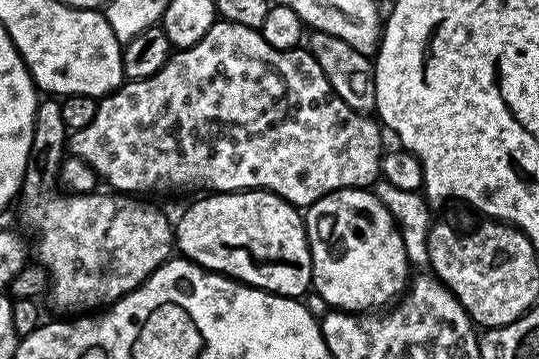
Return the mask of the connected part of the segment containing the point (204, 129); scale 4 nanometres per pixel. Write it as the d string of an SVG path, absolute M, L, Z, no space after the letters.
M218 20L213 23L207 36L203 36L203 40L199 40L194 46L188 46L186 50L177 50L170 54L167 64L159 72L155 72L155 76L147 76L143 80L134 82L126 80L115 92L100 99L95 112L95 120L91 120L87 128L79 128L70 133L67 150L72 157L87 160L87 164L91 164L98 179L104 185L105 182L109 185L106 187L117 192L128 192L133 196L140 195L140 190L153 190L156 186L165 186L170 182L173 186L186 186L189 190L201 190L197 192L232 194L235 190L270 190L272 194L278 194L295 207L308 208L323 196L336 190L369 188L378 181L383 153L381 134L383 135L383 130L376 117L353 110L336 95L327 76L316 62L315 56L310 54L308 49L271 48L271 44L263 40L260 30L252 30L243 24Z

